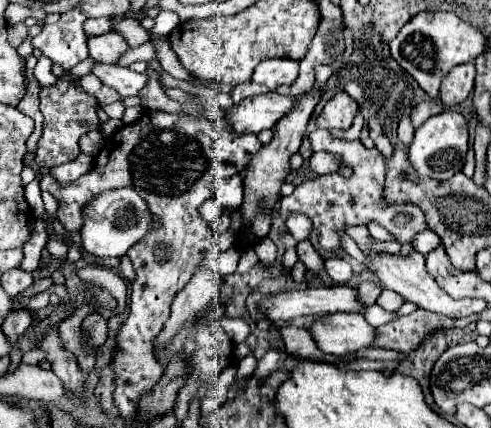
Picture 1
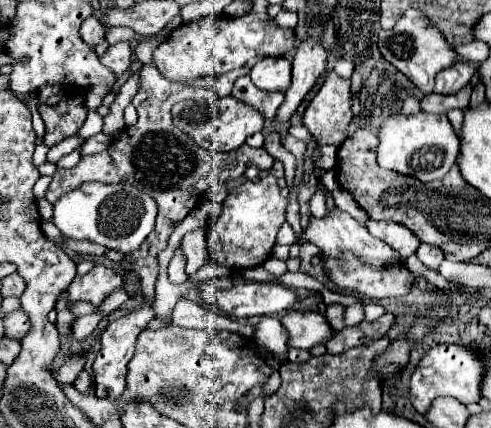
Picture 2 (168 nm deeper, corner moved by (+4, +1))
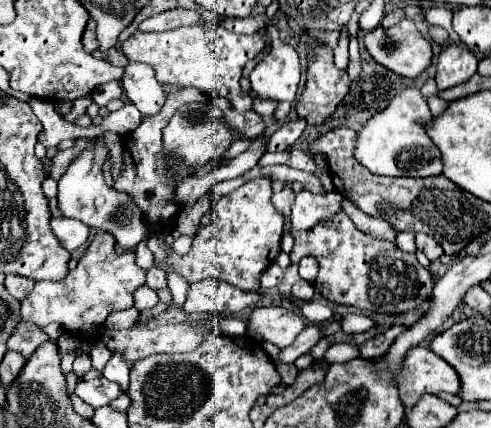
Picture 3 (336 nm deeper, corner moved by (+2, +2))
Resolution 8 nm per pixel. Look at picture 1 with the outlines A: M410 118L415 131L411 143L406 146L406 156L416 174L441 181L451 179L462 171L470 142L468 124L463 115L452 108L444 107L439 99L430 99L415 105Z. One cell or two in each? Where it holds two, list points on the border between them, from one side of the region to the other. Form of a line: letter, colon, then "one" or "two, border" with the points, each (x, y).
A: two, border (446, 108), (436, 114), (432, 114), (415, 128)

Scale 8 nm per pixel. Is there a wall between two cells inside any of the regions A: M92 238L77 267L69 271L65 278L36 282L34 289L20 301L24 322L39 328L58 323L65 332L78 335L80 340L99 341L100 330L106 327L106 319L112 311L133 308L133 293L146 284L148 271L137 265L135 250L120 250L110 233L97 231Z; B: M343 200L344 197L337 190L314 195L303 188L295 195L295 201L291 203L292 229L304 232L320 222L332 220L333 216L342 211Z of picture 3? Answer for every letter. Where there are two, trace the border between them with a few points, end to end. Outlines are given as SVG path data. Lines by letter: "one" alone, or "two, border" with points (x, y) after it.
A: one
B: one

